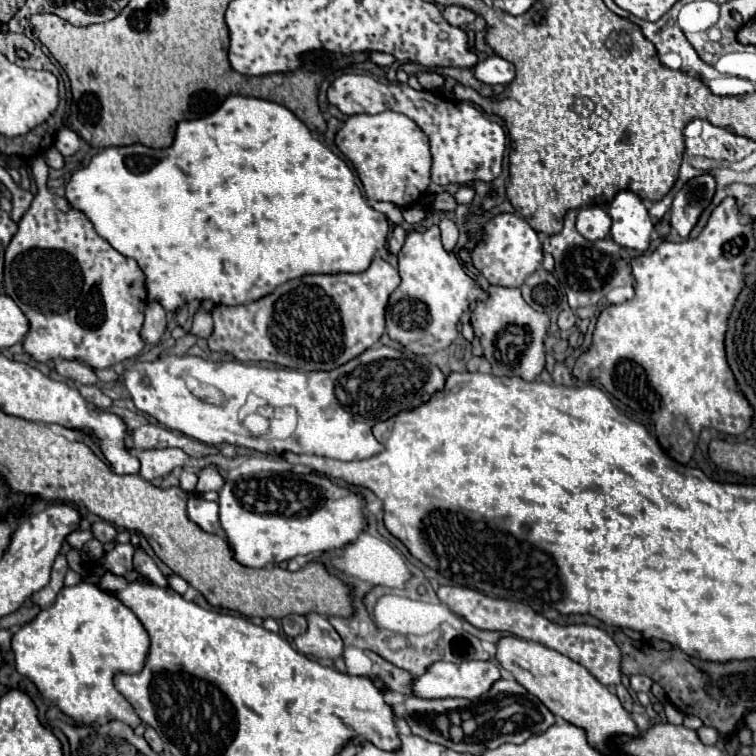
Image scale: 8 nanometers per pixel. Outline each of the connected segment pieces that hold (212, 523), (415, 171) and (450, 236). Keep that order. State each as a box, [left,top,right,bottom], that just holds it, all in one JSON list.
[[187,495,219,533],[335,111,431,209],[438,218,459,251]]

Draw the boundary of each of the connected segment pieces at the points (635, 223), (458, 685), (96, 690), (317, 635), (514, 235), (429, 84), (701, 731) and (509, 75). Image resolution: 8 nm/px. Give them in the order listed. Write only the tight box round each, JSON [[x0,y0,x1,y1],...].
[[609,191,653,251],[413,661,501,699],[11,581,147,727],[293,613,343,659],[473,213,543,287],[418,72,445,91],[697,727,719,745],[473,55,515,85]]

